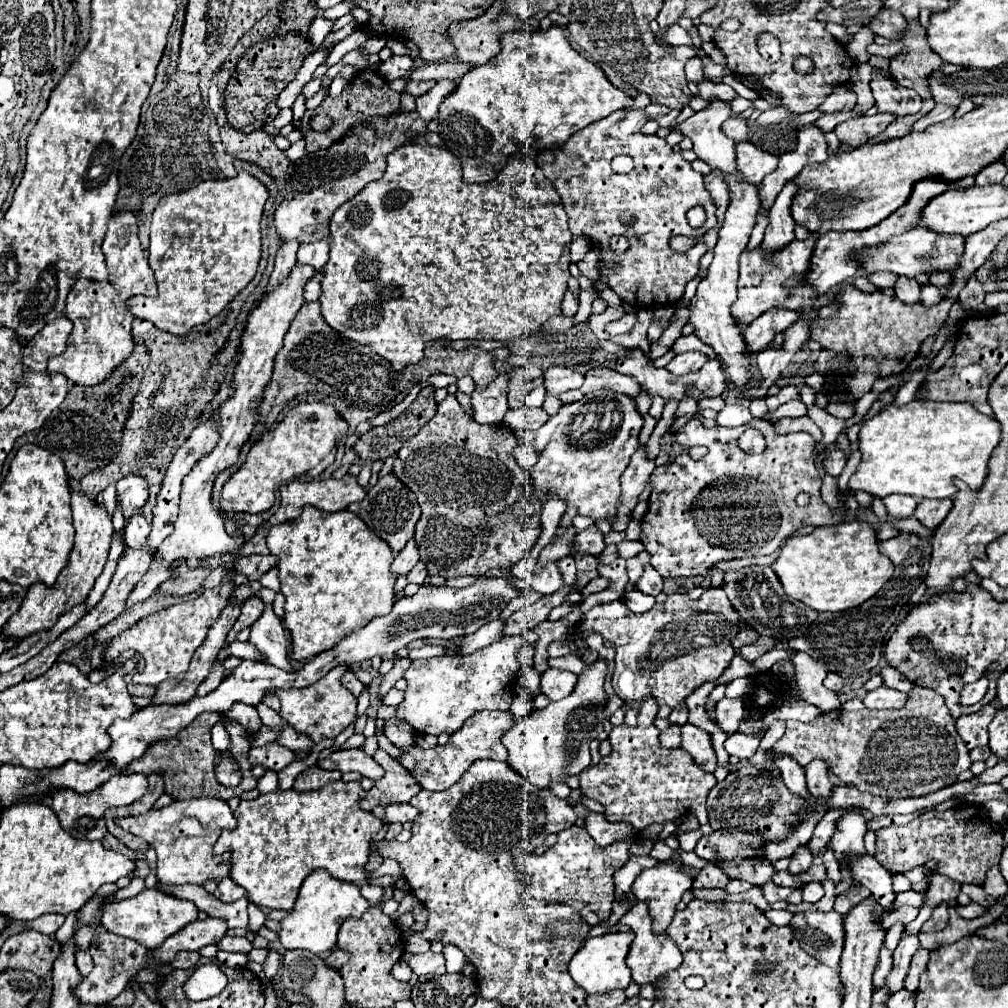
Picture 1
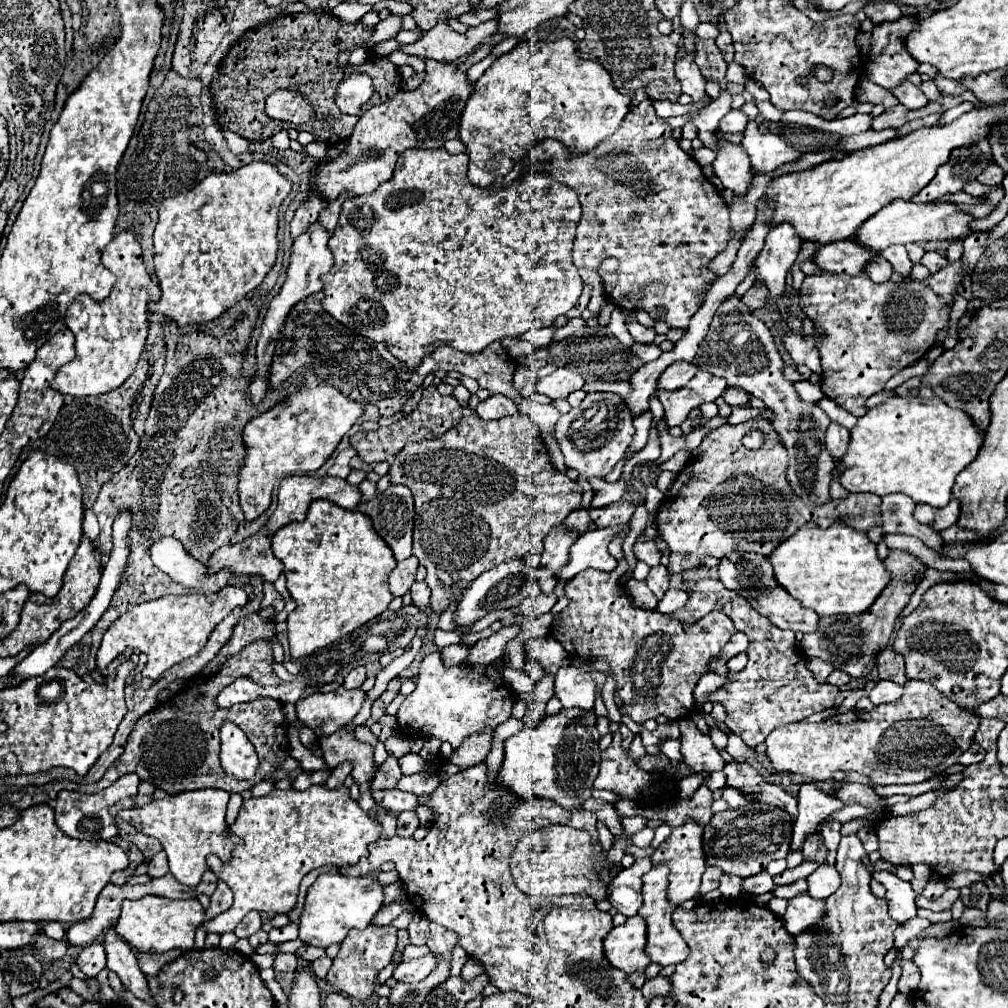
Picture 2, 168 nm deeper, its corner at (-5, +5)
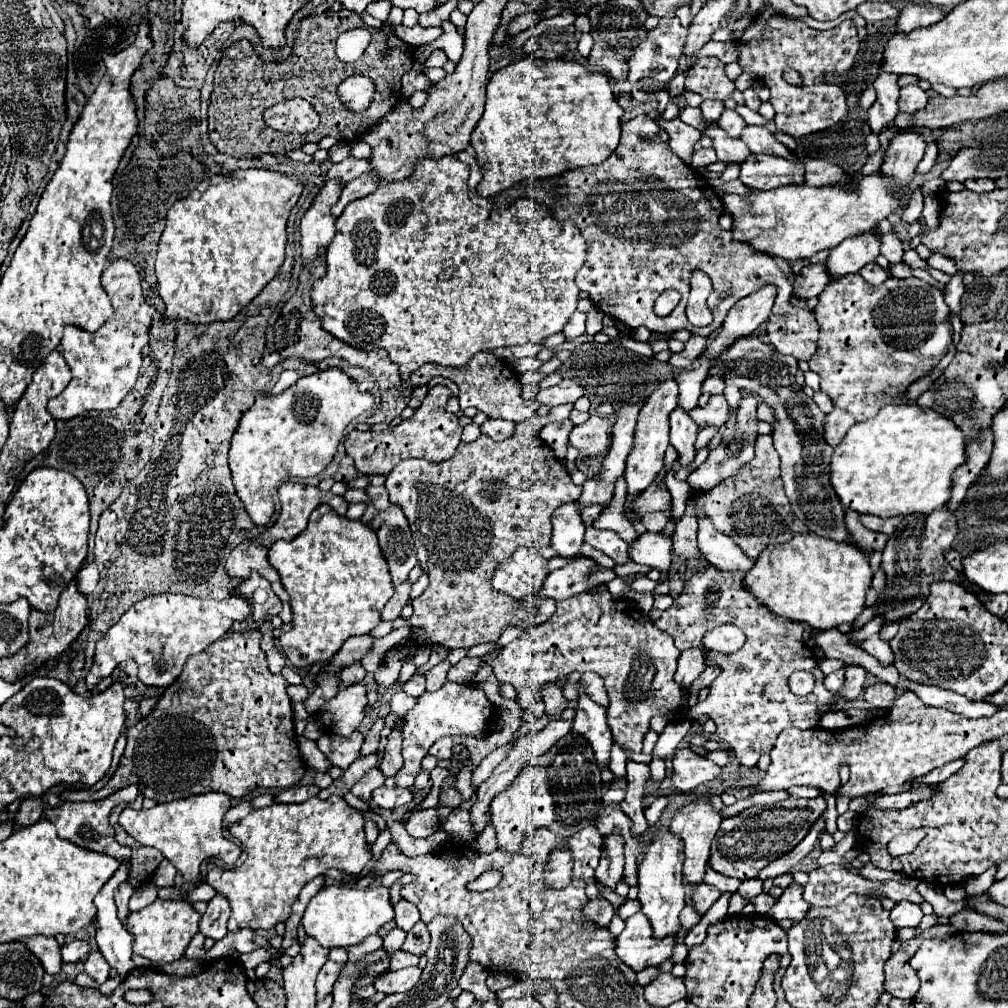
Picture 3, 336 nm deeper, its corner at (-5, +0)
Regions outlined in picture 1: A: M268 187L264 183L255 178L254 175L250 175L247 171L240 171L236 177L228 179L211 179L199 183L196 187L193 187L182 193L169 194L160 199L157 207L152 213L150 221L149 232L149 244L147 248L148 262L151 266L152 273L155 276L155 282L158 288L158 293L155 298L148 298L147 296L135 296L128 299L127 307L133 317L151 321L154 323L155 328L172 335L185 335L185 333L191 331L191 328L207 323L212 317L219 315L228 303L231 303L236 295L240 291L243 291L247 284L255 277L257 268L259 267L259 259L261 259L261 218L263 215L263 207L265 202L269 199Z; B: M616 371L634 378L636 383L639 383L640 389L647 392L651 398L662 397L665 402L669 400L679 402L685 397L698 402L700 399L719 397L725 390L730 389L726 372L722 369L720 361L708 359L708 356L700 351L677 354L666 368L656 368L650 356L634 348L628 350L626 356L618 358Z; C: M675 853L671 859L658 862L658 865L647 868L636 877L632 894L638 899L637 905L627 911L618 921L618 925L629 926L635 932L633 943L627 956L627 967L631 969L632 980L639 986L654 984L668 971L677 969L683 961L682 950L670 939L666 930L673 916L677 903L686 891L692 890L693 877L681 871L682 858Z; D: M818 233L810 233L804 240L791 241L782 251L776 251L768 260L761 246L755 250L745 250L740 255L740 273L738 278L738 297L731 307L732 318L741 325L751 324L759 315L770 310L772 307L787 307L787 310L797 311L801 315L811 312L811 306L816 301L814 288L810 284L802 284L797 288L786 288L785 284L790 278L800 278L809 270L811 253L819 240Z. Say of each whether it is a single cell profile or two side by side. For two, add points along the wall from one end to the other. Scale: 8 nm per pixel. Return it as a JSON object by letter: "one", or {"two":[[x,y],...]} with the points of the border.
{"A":"one","B":{"two":[[708,359],[697,370],[682,375],[673,374],[665,368]]},"C":{"two":[[638,902],[642,900],[647,903],[653,929],[658,932],[665,932]]},"D":"one"}

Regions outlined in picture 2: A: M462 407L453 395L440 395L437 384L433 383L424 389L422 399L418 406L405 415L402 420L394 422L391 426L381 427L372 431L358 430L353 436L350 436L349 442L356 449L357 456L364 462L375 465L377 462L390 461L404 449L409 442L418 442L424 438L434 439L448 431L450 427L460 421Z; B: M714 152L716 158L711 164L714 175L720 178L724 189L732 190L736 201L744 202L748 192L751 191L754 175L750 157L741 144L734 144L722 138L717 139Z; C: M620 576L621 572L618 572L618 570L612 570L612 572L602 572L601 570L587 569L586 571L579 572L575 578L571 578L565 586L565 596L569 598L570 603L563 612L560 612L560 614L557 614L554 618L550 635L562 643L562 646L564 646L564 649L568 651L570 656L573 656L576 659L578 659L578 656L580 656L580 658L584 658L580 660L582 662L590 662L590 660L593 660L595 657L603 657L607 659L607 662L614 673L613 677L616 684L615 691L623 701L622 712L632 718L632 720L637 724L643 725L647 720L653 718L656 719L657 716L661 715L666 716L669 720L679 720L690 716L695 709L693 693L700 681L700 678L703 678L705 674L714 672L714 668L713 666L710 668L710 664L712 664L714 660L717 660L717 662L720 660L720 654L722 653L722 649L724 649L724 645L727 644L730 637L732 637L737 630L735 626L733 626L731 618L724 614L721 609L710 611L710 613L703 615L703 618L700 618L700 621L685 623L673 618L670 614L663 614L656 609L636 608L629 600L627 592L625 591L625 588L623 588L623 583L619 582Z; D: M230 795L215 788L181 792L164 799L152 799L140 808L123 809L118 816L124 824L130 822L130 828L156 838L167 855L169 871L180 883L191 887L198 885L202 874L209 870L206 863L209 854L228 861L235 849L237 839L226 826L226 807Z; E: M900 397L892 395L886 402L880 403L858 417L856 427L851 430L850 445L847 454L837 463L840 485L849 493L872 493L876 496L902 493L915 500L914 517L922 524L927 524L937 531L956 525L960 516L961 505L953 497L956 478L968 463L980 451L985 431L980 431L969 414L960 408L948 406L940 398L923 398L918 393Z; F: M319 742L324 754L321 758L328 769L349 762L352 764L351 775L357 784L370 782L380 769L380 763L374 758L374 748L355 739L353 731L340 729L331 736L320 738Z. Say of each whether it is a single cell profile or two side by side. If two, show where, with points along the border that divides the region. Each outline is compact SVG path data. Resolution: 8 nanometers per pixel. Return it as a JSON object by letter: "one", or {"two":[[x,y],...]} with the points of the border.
{"A":"one","B":"one","C":"one","D":"one","E":{"two":[[953,497],[946,505],[941,507],[933,507],[924,503],[917,504]]},"F":"one"}

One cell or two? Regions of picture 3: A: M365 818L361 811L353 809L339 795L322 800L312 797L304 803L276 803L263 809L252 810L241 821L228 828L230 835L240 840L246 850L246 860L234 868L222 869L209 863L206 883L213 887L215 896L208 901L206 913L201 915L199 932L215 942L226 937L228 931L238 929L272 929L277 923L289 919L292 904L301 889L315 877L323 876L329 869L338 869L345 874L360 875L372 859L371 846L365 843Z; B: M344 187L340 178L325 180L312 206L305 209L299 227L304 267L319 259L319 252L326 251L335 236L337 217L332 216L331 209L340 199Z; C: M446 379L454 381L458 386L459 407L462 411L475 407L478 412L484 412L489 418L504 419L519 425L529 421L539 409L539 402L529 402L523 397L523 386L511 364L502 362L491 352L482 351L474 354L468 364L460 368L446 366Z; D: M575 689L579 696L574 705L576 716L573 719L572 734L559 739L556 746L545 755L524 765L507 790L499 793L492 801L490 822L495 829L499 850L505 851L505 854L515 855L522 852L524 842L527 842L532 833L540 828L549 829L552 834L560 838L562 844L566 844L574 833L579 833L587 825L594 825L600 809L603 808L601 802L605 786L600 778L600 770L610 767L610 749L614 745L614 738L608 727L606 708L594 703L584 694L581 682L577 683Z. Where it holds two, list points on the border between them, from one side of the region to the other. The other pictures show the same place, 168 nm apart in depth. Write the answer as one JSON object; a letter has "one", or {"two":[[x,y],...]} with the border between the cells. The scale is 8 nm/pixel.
{"A":{"two":[[215,894],[217,893],[227,900],[229,917],[226,927],[228,930]]},"B":"one","C":"one","D":{"two":[[573,732],[579,734],[591,746],[592,754],[599,770]]}}

